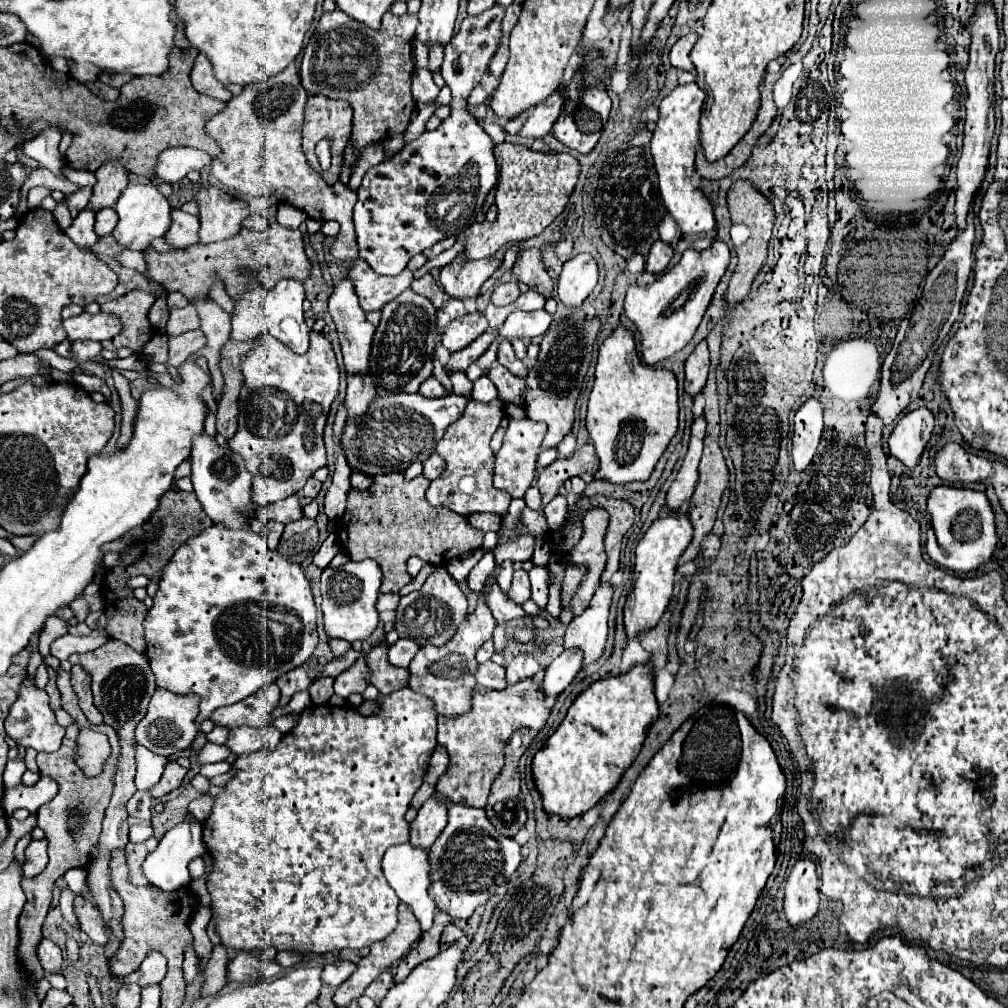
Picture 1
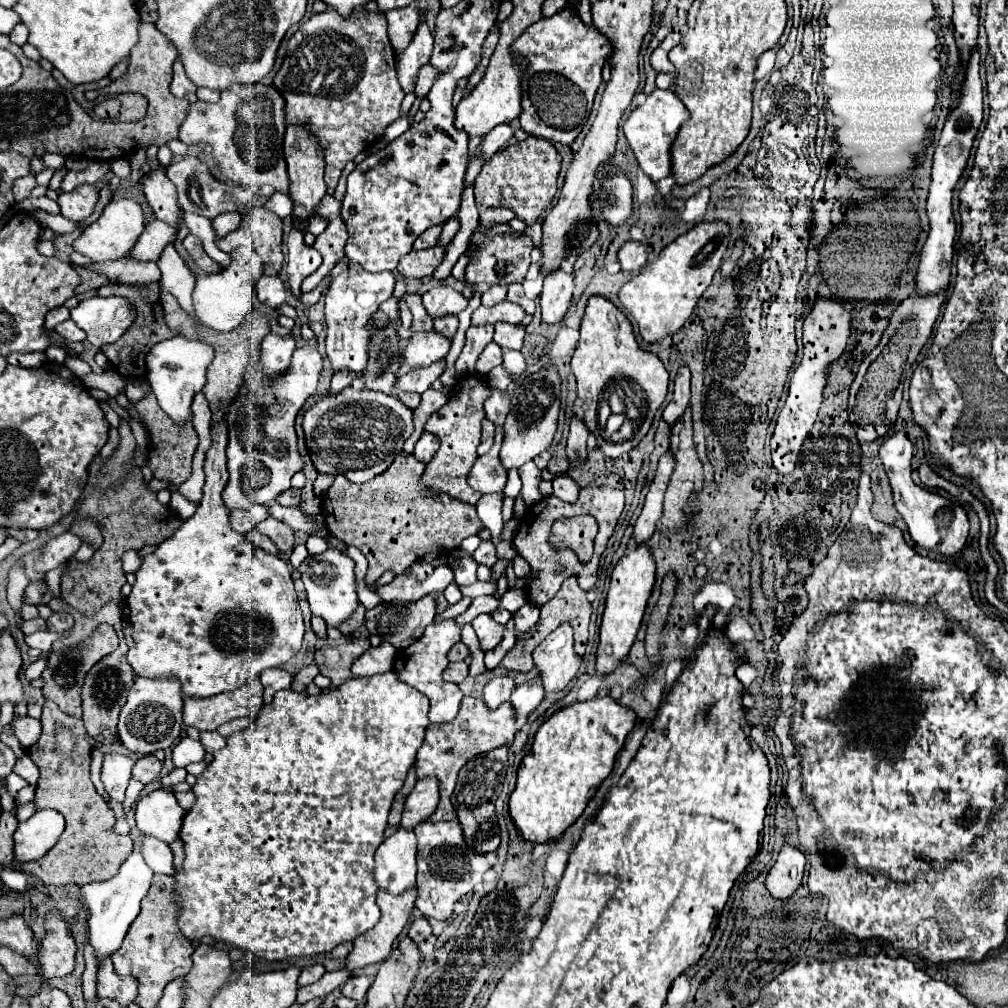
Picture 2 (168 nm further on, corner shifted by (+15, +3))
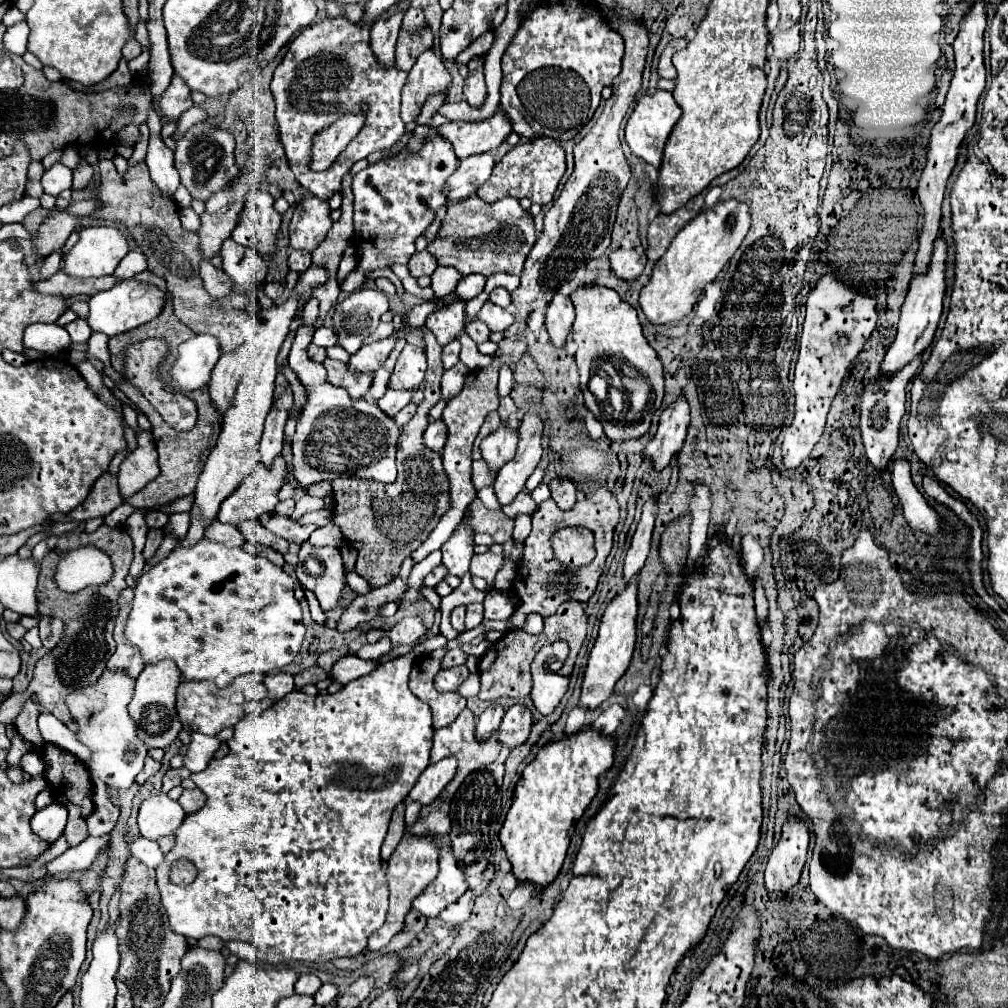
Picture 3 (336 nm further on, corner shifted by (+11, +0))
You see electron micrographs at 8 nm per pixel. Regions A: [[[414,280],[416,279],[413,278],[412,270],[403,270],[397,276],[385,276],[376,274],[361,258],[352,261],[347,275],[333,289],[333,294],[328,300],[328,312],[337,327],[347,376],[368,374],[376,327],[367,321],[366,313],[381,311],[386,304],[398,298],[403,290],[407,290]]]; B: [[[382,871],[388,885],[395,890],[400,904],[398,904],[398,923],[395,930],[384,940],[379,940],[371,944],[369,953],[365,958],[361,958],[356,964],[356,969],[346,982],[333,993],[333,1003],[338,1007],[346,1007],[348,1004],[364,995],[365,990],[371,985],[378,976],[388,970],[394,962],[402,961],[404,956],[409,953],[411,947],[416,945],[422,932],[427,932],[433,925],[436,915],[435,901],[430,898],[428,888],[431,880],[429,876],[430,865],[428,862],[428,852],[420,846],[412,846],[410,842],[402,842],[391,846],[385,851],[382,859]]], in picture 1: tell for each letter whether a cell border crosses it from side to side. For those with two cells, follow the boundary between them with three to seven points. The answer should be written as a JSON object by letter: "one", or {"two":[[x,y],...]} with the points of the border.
{"A":{"two":[[343,278],[350,282],[358,305],[365,313]]},"B":{"two":[[400,902],[403,901],[408,906],[422,931]]}}

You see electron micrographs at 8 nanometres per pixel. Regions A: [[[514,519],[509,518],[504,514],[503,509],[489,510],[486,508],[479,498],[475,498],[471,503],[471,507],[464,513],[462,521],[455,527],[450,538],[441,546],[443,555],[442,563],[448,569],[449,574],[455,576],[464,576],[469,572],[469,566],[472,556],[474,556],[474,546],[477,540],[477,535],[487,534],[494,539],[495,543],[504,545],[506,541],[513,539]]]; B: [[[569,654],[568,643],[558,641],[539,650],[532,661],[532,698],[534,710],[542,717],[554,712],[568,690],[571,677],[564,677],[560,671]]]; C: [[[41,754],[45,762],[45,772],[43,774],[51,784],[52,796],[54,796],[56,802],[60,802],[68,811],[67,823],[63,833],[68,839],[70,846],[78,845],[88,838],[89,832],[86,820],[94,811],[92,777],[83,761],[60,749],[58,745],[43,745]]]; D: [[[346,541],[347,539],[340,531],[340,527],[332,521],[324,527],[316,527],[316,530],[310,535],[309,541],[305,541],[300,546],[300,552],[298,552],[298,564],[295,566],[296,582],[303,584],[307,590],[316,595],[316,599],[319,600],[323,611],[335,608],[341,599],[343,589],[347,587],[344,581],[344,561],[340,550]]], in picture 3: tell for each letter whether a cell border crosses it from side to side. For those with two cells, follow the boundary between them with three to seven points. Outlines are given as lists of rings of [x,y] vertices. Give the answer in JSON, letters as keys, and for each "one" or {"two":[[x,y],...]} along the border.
{"A":{"two":[[470,508],[468,522],[477,534]]},"B":"one","C":"one","D":{"two":[[309,541],[315,545],[333,545],[339,549]]}}

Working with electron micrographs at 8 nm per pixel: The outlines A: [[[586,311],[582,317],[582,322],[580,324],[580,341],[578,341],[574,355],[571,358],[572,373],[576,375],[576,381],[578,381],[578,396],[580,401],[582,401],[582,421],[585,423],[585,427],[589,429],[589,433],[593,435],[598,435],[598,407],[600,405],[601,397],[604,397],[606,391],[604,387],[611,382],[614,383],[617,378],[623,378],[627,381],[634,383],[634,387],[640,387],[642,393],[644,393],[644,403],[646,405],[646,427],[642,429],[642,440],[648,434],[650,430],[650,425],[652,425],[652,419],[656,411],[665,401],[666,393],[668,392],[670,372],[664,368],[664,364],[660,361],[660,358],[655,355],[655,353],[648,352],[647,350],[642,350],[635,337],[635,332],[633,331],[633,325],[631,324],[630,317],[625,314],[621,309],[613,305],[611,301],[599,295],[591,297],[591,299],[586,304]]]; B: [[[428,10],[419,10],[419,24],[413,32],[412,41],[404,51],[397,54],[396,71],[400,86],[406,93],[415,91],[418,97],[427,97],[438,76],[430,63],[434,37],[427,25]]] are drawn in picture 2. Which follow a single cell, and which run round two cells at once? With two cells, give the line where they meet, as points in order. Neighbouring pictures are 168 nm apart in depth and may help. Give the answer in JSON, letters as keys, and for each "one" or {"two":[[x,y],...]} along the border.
{"A":"one","B":{"two":[[429,62],[426,62],[417,71],[414,85],[415,90]]}}

